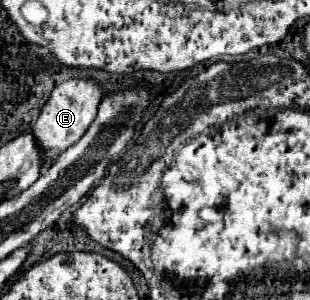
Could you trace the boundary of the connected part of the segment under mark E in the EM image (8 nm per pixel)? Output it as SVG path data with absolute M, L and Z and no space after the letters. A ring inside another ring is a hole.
M92 77L68 79L54 87L54 91L50 93L50 99L46 101L46 105L40 111L38 121L32 127L32 133L36 135L36 141L40 143L44 151L46 163L52 163L64 149L68 149L68 145L76 143L78 137L84 135L84 131L96 117L96 107L102 101L102 95L104 95L102 83Z

